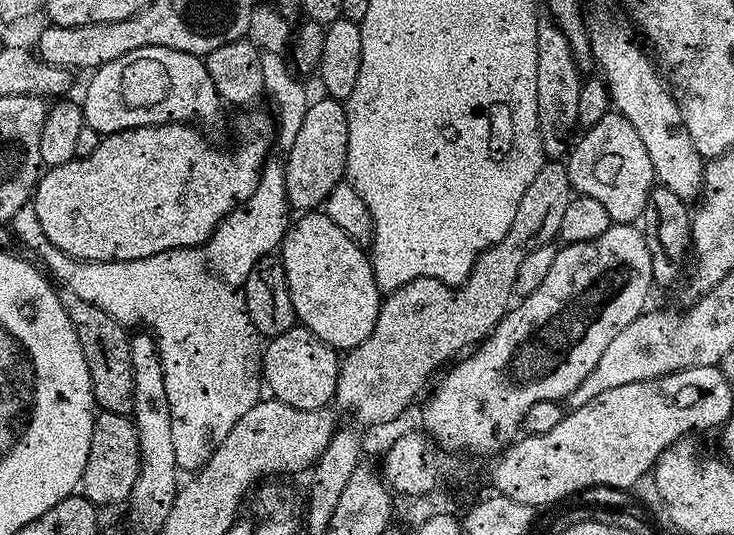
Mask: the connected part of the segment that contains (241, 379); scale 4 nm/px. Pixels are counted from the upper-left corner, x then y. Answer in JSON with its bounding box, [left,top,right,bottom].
[11,158,290,474]

